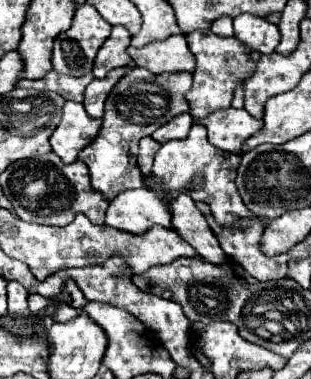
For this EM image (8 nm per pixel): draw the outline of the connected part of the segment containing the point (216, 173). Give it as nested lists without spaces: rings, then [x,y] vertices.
[[[192,125],[186,139],[164,143],[160,147],[160,151],[154,157],[152,173],[156,173],[156,179],[164,179],[164,183],[168,183],[168,191],[184,191],[194,201],[208,203],[216,223],[228,227],[238,219],[252,217],[250,211],[244,207],[238,189],[234,185],[238,165],[240,165],[240,155],[216,149],[214,145],[208,143],[204,127]]]

